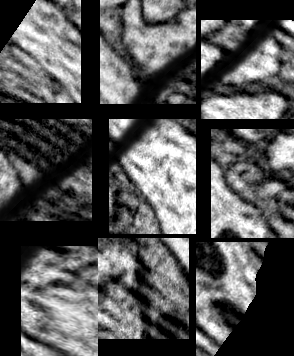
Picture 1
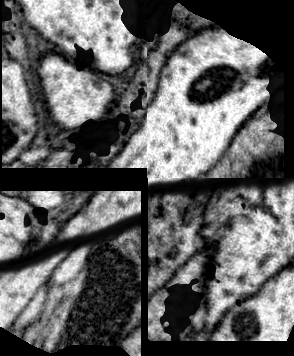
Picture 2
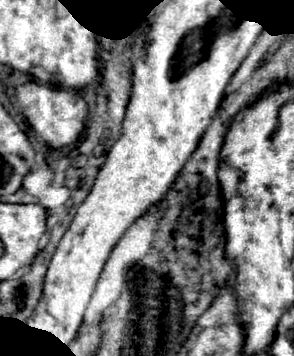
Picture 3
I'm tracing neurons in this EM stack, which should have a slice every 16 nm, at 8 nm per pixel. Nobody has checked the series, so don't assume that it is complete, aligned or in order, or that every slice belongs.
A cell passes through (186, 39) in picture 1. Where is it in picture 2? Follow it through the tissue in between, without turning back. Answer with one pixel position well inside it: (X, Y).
(6, 224)

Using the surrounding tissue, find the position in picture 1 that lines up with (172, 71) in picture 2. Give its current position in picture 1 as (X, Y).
(253, 220)

